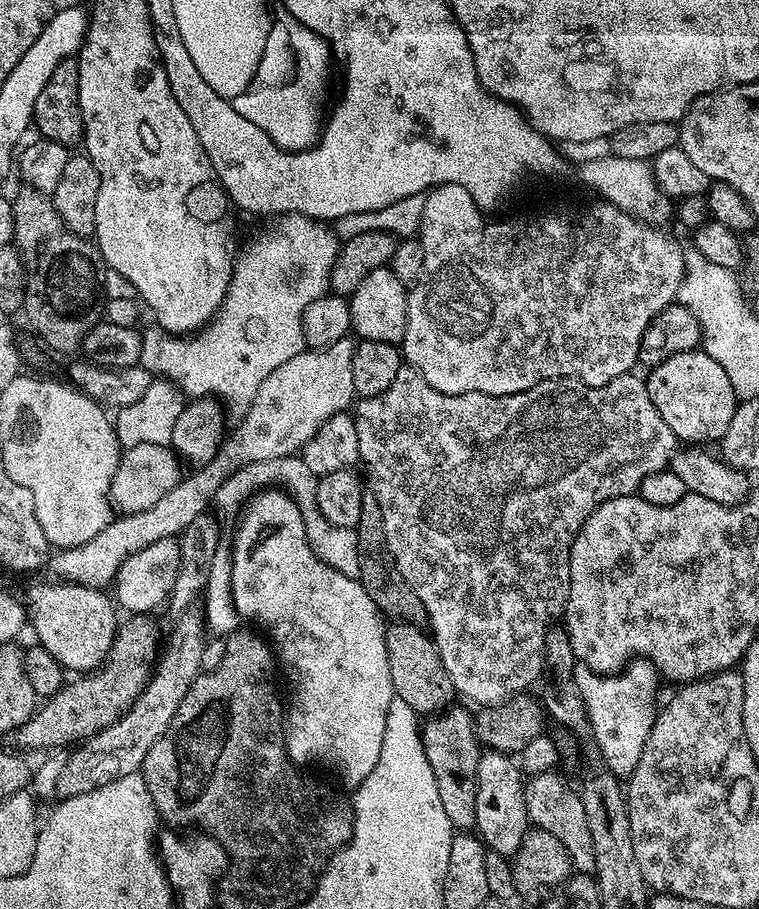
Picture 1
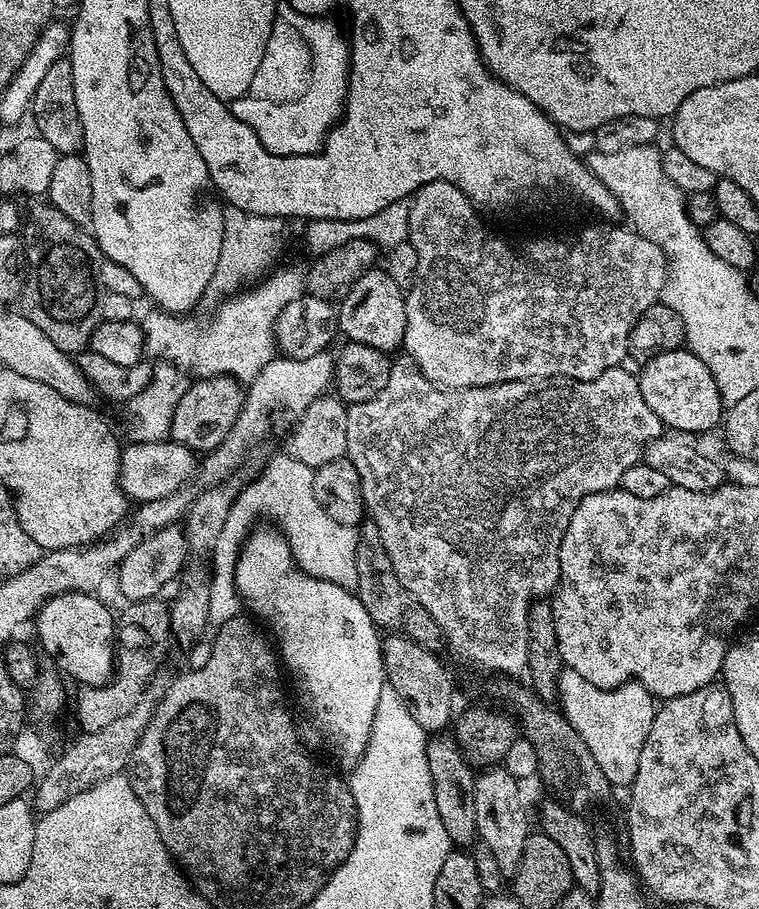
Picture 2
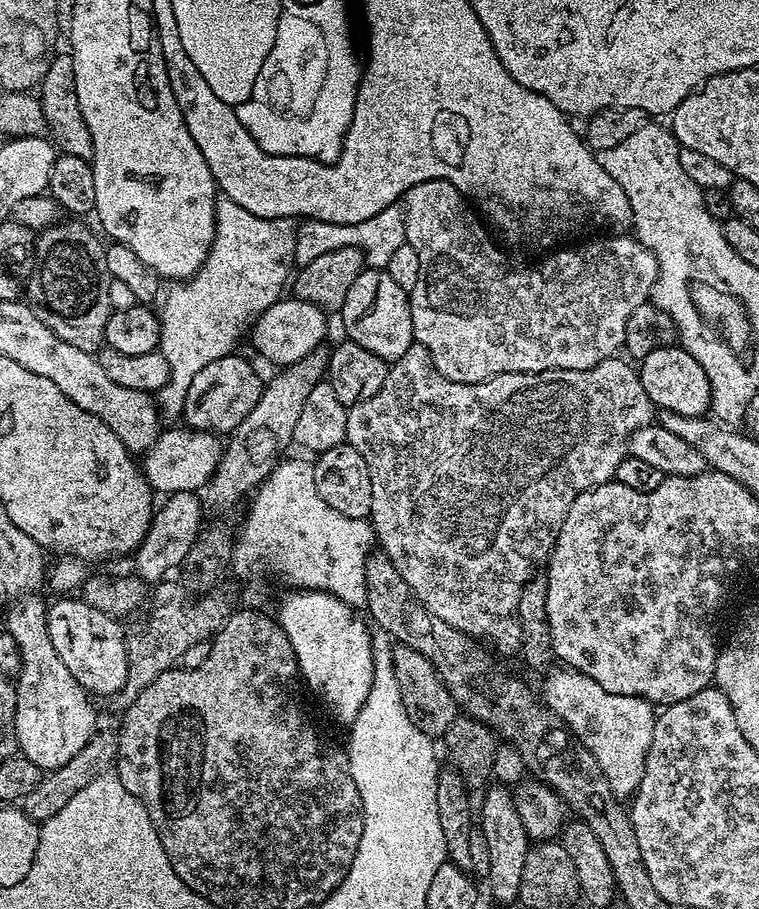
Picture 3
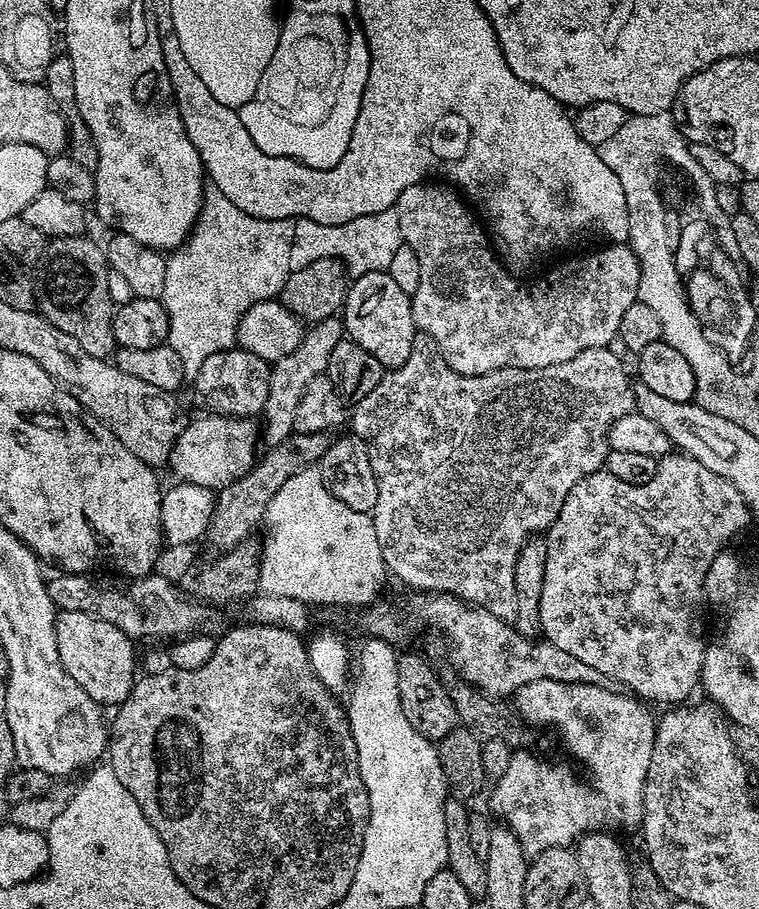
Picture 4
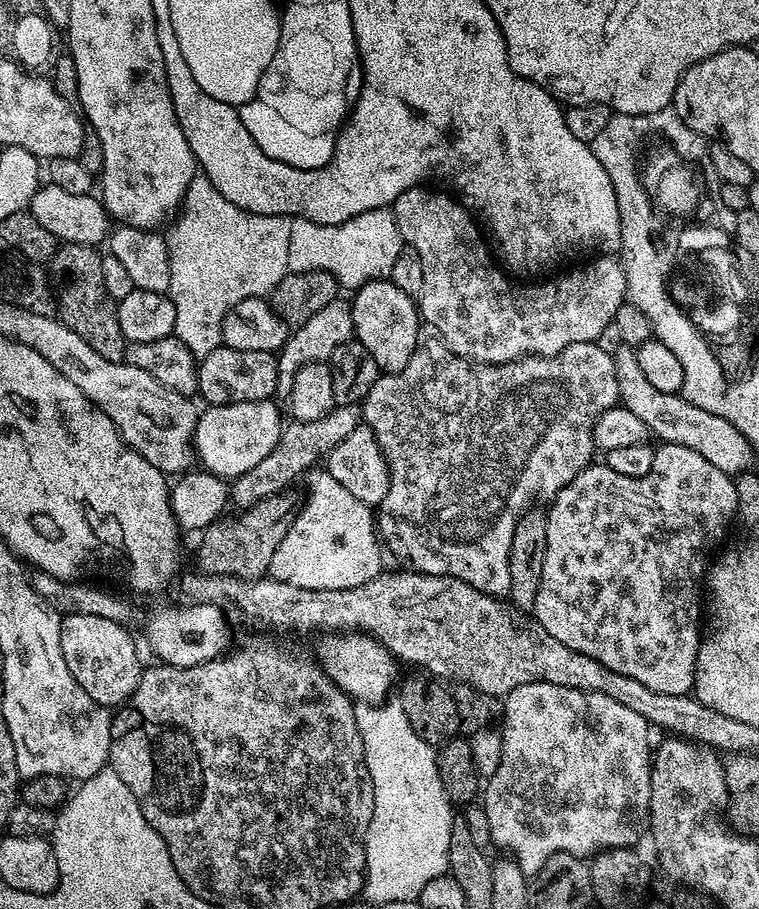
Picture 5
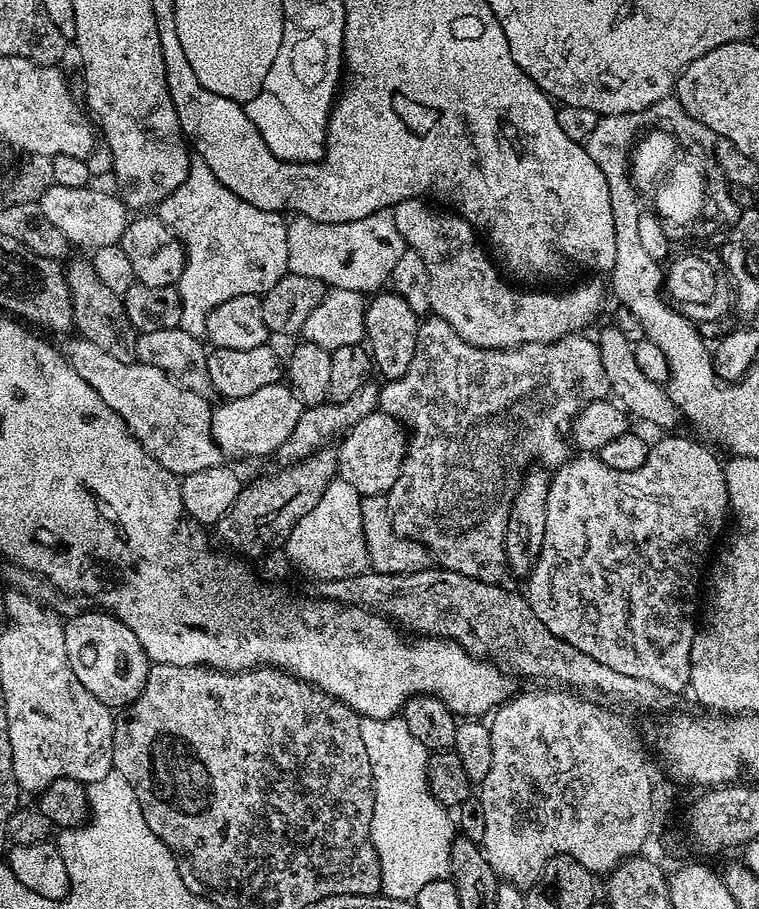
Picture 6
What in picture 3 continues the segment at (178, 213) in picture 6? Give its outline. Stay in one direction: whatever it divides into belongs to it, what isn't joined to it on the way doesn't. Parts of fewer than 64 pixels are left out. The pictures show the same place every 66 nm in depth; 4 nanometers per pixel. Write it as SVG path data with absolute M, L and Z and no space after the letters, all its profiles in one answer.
M222 194L216 198L216 221L214 222L214 238L202 266L192 277L171 285L168 293L162 296L164 312L160 318L160 347L158 351L166 358L170 366L170 378L154 399L158 411L165 421L176 422L184 415L186 394L190 391L190 382L194 382L198 370L210 362L223 356L233 355L236 339L240 330L264 312L274 301L285 295L286 285L294 272L294 242L298 224L293 217L258 218L258 214L250 214L250 210L242 210L238 202L226 198Z

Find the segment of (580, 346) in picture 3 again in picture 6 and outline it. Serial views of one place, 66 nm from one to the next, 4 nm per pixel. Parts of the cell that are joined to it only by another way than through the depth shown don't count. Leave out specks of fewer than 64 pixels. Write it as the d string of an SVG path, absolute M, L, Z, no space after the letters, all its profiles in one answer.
M420 198L404 200L391 209L391 214L405 245L422 254L422 262L426 262L426 270L430 273L431 311L450 322L450 326L454 326L454 330L466 342L479 348L516 348L520 344L548 344L552 340L561 340L564 336L583 333L584 327L599 314L600 307L604 304L604 288L596 281L599 279L588 278L585 279L588 280L585 284L580 284L577 288L568 286L563 290L511 288L471 224L467 224L451 210L431 208L430 205L423 204L424 202Z

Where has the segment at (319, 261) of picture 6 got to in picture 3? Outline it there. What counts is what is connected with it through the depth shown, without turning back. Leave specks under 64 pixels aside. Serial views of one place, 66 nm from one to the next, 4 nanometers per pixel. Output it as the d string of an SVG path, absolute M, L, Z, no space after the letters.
M394 203L386 206L386 210L380 211L379 214L374 214L374 218L366 218L366 222L335 224L305 219L296 230L294 258L297 265L303 266L314 262L314 258L319 258L322 254L330 254L330 250L338 250L342 246L354 246L364 252L367 267L387 269L390 257L396 253L398 246L405 243L404 209L399 203Z

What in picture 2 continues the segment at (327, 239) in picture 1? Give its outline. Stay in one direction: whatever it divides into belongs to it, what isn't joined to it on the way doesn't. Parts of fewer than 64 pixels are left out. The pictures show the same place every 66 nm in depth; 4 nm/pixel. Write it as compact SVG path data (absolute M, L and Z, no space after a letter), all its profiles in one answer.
M284 267L273 269L264 279L227 297L208 320L180 317L161 308L150 308L140 318L145 353L180 365L196 378L227 375L250 382L275 357L278 314L306 292L305 271Z

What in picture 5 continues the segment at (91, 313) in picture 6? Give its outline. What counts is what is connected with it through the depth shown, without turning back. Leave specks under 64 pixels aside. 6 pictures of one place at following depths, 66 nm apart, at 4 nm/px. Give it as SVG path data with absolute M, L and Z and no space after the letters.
M61 243L57 247L50 261L54 304L60 321L70 330L74 330L74 334L78 334L82 342L94 346L94 350L102 354L102 358L110 358L110 362L123 364L126 341L122 326L118 326L117 301L106 290L106 282L102 282L104 256L96 252L99 251L91 244Z

